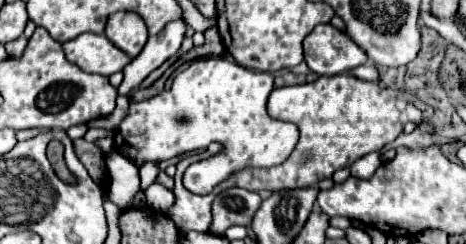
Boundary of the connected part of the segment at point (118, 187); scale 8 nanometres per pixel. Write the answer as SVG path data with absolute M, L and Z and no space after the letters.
M114 151L107 157L106 166L110 175L110 185L104 193L104 199L116 203L122 209L132 207L134 197L140 193L140 175L136 163L128 157L124 159L122 153Z

